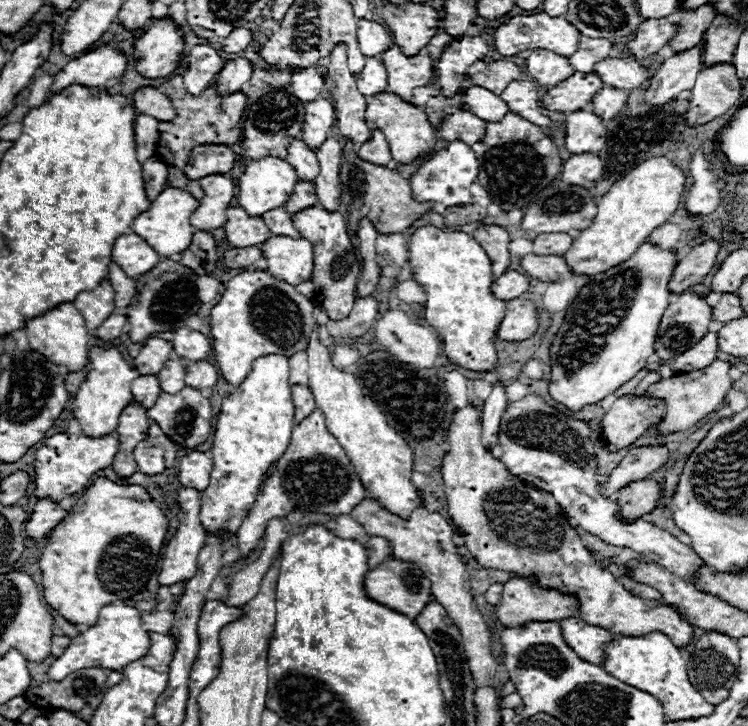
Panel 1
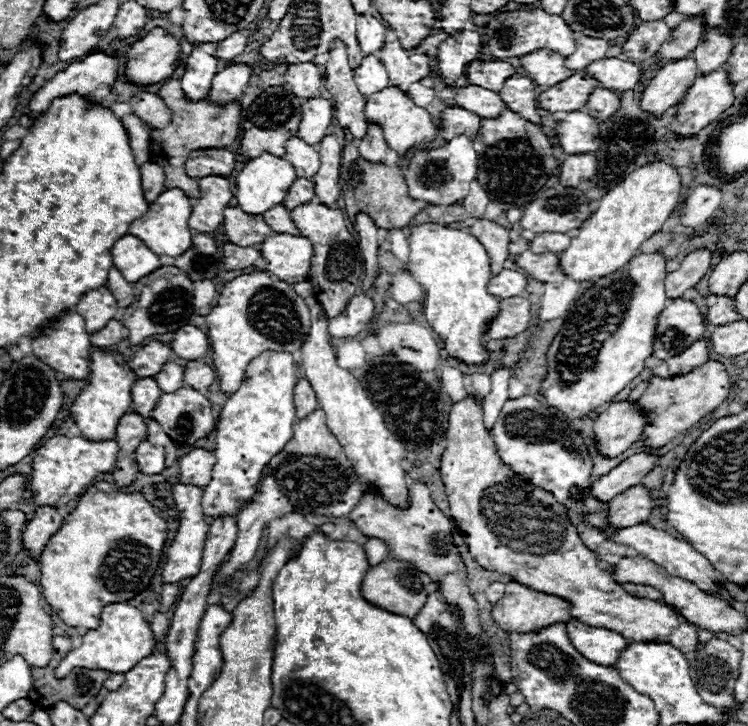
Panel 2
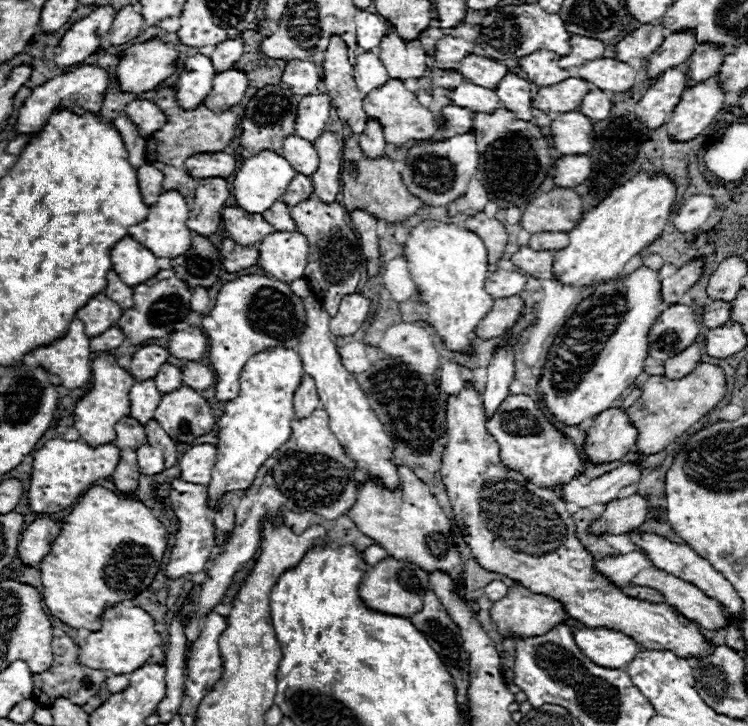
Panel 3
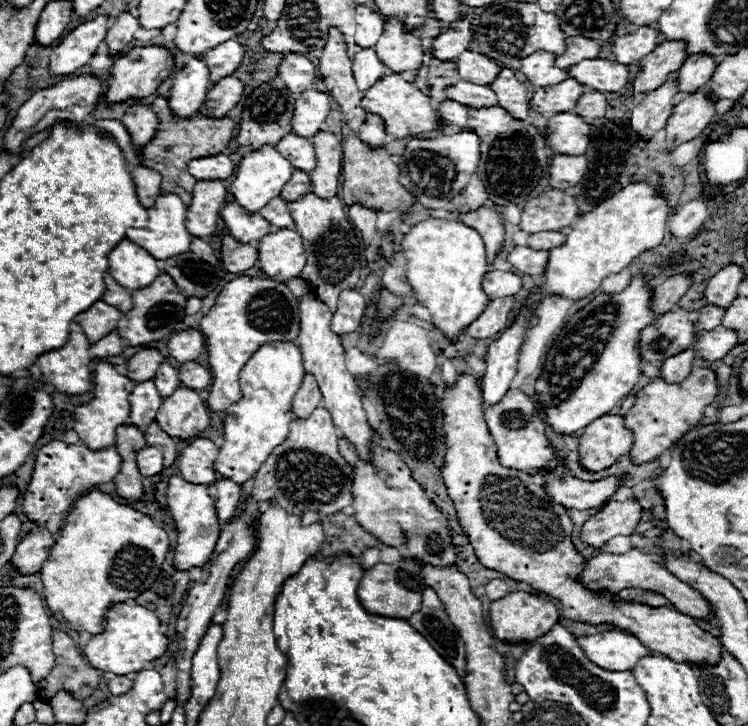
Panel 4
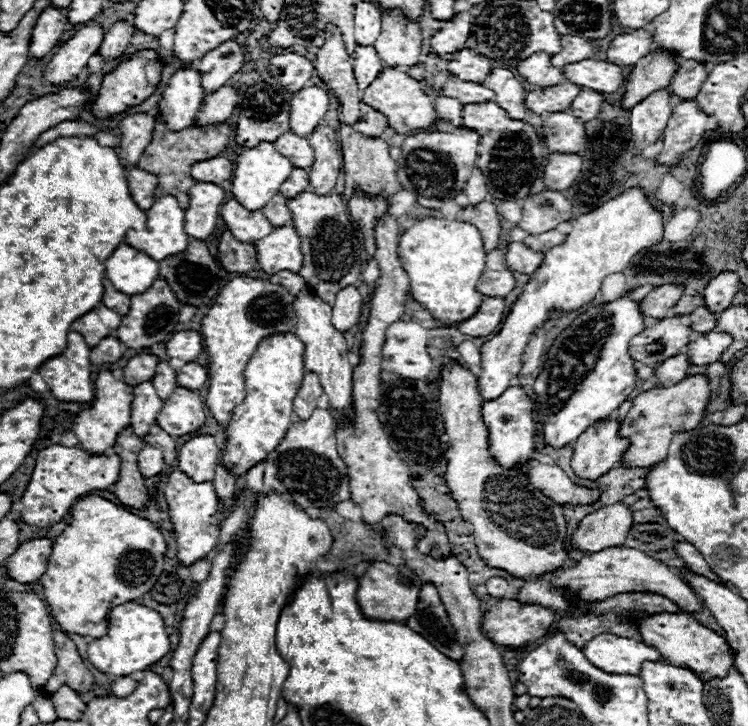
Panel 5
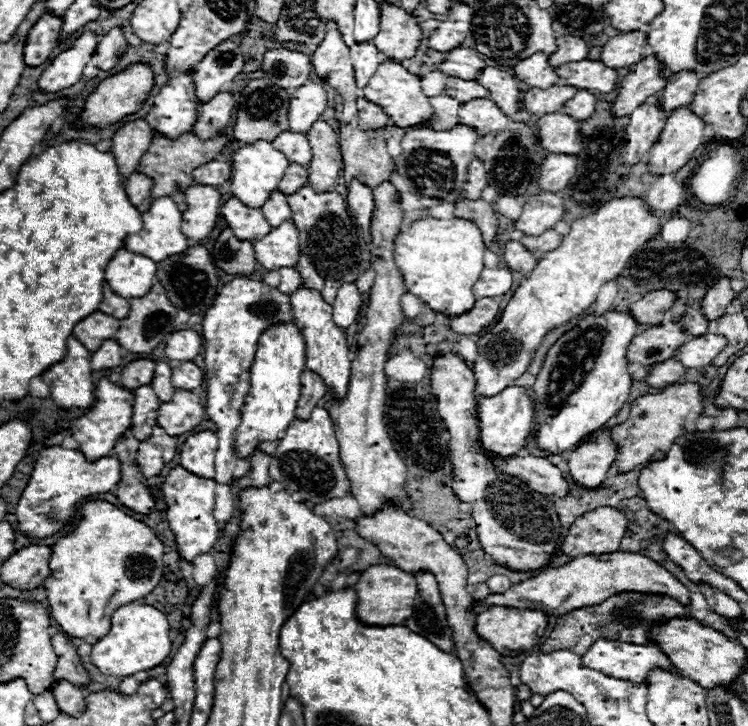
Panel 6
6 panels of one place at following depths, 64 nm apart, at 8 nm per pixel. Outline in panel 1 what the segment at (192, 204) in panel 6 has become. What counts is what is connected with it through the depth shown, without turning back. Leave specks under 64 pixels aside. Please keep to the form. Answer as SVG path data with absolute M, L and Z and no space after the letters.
M210 174L198 180L204 198L200 200L200 208L192 214L192 226L196 230L214 230L224 226L226 208L234 198L234 182L222 174Z

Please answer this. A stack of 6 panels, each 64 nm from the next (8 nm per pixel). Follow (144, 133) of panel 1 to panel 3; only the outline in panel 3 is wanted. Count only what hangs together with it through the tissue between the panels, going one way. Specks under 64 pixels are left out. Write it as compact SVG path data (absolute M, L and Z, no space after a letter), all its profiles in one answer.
M128 116L114 118L114 124L116 124L116 128L120 128L120 136L124 136L124 144L128 146L128 156L132 160L132 166L134 168L142 166L146 162L146 156L144 156L146 138L140 136L138 128L134 126L134 122Z

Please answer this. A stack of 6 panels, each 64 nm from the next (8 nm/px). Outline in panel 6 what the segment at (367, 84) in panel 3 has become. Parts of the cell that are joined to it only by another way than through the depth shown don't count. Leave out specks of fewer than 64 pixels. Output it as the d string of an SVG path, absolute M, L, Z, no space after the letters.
M356 44L356 46L352 46L350 56L352 56L356 84L362 90L368 84L368 80L374 76L374 72L378 70L378 66L382 64L384 58L376 50L374 44Z

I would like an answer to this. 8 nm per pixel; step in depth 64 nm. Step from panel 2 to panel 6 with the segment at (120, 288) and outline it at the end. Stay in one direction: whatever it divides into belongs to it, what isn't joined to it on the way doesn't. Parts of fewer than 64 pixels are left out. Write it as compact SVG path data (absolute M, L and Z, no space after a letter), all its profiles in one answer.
M104 282L104 300L100 302L100 310L106 314L112 314L116 318L126 318L128 310L130 310L130 300L112 292L108 282Z

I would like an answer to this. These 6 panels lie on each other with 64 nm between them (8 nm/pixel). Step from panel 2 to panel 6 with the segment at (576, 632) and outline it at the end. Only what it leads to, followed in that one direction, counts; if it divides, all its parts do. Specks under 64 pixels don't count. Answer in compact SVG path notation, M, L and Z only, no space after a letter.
M598 638L588 652L584 654L584 664L588 668L596 668L604 672L606 676L616 676L632 682L646 682L646 674L652 668L672 668L668 656L658 648L658 646L640 646L640 644L628 644L620 640L608 640L608 638Z

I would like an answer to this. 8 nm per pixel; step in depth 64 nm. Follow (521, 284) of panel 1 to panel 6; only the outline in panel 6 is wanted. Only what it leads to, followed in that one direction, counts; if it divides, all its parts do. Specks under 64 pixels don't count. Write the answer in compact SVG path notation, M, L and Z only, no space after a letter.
M484 268L472 292L476 298L486 298L486 296L494 298L494 296L504 296L510 288L512 288L512 274L508 268L500 268L500 270Z

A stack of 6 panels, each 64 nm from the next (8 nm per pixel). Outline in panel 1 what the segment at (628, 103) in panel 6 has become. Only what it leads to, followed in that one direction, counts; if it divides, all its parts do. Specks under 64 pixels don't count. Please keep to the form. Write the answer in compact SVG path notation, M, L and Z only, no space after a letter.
M702 4L696 10L682 10L678 32L670 40L670 44L676 48L676 52L696 46L704 38L704 32L708 30L714 18L716 18L716 10L712 4Z

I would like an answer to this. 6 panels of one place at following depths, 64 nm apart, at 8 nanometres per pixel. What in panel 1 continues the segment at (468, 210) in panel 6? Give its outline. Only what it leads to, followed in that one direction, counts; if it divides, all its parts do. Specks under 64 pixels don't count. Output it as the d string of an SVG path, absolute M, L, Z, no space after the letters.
M480 226L474 232L474 238L482 244L482 248L488 252L488 258L492 260L492 268L494 268L494 278L502 276L508 266L510 266L510 252L508 252L508 244L510 244L510 236L502 226Z

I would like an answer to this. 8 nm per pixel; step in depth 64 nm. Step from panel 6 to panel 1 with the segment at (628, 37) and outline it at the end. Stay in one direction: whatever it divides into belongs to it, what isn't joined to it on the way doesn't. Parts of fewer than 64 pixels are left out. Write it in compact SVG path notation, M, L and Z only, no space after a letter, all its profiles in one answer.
M650 18L642 22L642 28L638 28L632 42L628 42L630 52L636 58L650 56L658 52L662 46L666 46L678 30L678 24L670 24L668 18Z

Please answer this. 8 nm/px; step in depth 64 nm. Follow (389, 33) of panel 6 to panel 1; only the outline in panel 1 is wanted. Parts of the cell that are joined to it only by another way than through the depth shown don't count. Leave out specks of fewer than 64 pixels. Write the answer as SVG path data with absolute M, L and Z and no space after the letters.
M394 44L378 56L388 72L388 92L400 96L408 104L414 104L412 100L412 90L418 86L428 86L432 84L434 78L434 64L430 56L414 56L408 58L400 52L400 48Z

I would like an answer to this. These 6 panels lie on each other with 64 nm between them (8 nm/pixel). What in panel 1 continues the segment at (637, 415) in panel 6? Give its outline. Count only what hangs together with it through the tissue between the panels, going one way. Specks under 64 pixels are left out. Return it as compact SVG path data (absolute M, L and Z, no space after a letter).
M714 360L708 368L704 370L694 370L694 372L684 372L684 374L674 374L672 378L662 378L660 382L652 384L646 394L652 398L664 398L668 404L668 412L666 418L660 422L658 430L662 434L670 434L670 432L680 432L680 430L688 430L690 426L694 426L696 422L700 422L704 416L708 416L710 412L718 410L724 402L726 392L732 388L732 380L728 376L730 364L726 360Z

